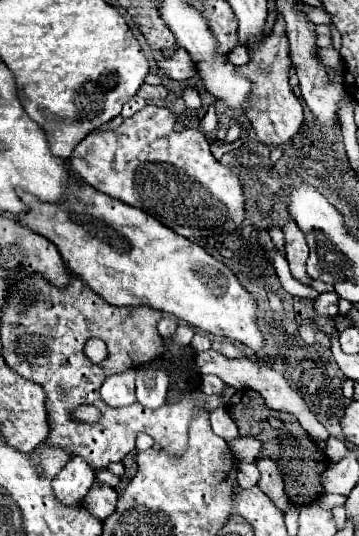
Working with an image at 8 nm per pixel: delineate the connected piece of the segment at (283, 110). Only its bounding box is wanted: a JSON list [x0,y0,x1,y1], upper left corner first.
[238,18,302,146]

